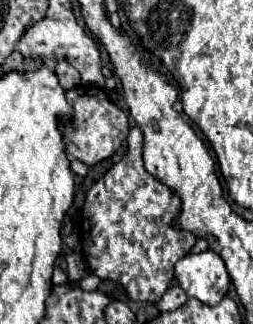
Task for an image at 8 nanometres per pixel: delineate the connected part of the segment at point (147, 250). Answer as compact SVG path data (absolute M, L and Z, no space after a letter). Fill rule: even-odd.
M134 125L126 155L88 189L82 207L83 252L90 271L100 279L120 281L132 301L158 301L174 279L174 263L188 255L196 237L174 227L182 209L180 197L144 169L142 141L142 129Z

